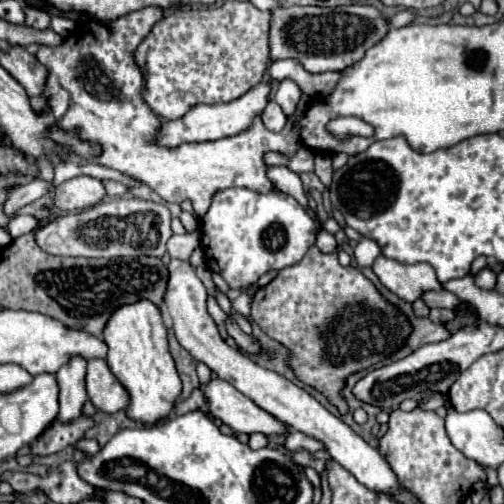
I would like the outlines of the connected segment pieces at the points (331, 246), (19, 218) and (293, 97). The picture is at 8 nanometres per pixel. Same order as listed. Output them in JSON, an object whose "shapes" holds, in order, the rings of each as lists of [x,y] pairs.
{"shapes":[[[[320,227],[318,239],[316,239],[316,247],[318,247],[320,251],[324,251],[324,253],[334,251],[334,249],[336,249],[336,239],[334,239],[334,235],[328,233],[324,227]]],[[[14,215],[10,221],[8,221],[8,227],[6,231],[10,233],[12,239],[24,235],[24,233],[30,233],[34,229],[34,225],[38,225],[38,221],[32,217],[32,215]]],[[[284,79],[278,83],[278,91],[274,95],[274,101],[282,107],[282,111],[286,115],[292,115],[294,113],[294,105],[298,103],[300,99],[300,87],[292,81],[292,79]]]]}

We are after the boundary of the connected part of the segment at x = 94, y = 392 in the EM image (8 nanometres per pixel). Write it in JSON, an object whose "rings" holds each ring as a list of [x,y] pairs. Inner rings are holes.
{"rings":[[[90,359],[86,373],[88,399],[98,411],[116,413],[130,405],[130,395],[126,387],[112,375],[104,359]]]}

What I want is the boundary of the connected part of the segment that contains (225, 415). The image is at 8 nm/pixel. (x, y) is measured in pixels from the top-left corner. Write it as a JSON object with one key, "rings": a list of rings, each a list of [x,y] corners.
{"rings":[[[212,379],[202,387],[202,391],[210,403],[210,413],[230,425],[236,433],[262,433],[266,437],[288,433],[288,425],[260,409],[254,401],[222,379]]]}

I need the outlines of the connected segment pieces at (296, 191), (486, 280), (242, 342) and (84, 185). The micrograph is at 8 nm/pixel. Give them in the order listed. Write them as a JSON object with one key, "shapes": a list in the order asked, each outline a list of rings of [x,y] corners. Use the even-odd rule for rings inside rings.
{"shapes":[[[[270,167],[270,169],[268,169],[268,177],[272,179],[272,183],[274,183],[282,193],[294,197],[294,199],[312,215],[312,219],[322,225],[322,221],[318,219],[318,215],[316,215],[316,213],[310,209],[310,205],[308,205],[308,197],[306,197],[306,193],[304,193],[304,187],[302,187],[302,181],[300,181],[300,175],[298,175],[298,173],[294,173],[294,171],[286,169],[286,167]]],[[[484,267],[480,273],[476,273],[476,275],[474,275],[474,283],[476,283],[478,287],[482,287],[482,289],[494,289],[496,275],[494,275],[494,271],[492,271],[492,269]]],[[[232,319],[226,321],[226,329],[228,329],[228,335],[236,341],[236,345],[238,345],[242,351],[246,351],[246,353],[250,353],[250,355],[262,353],[262,351],[260,351],[260,343],[258,343],[252,335],[246,335]]],[[[74,177],[56,187],[56,201],[54,207],[62,211],[76,211],[86,209],[106,199],[106,187],[102,181],[94,177]]]]}

